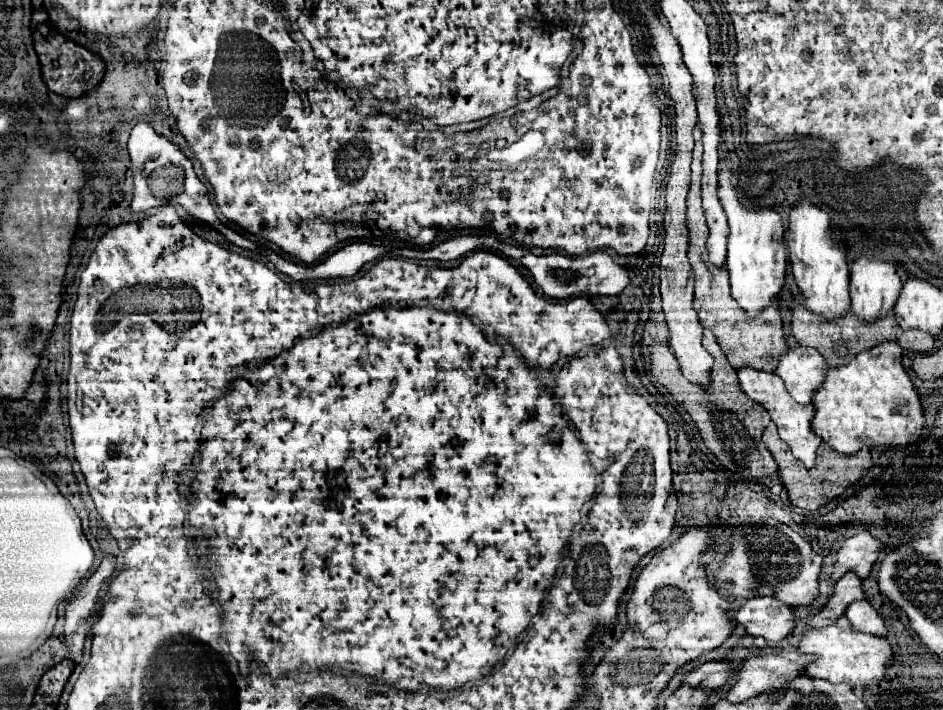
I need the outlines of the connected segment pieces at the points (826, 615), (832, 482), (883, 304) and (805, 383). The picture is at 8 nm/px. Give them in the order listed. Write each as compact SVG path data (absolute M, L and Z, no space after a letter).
M848 573L844 575L838 583L836 583L836 589L834 589L834 595L830 597L828 605L822 607L808 623L810 627L816 627L816 629L822 629L826 625L830 625L834 619L842 617L846 607L858 599L864 597L864 589L862 589L862 579L854 573Z
M770 423L766 429L764 429L764 435L762 435L762 441L764 445L768 447L768 451L772 453L772 457L776 459L778 463L778 473L782 477L782 483L788 491L788 497L790 501L804 509L804 511L818 511L818 507L824 507L826 503L830 503L832 499L840 497L846 487L858 483L866 473L868 469L872 467L872 457L870 457L870 451L862 449L858 453L858 457L842 457L838 455L836 451L832 451L832 447L826 447L826 443L822 443L818 447L818 459L816 459L816 467L806 471L806 467L802 467L802 463L798 459L792 457L792 453L786 453L786 443L782 443L782 439L778 437L776 433L776 427L774 423Z
M858 259L852 267L850 275L850 297L852 297L852 313L862 319L862 323L874 323L874 319L882 319L892 313L894 303L898 301L902 289L902 281L896 273L896 265L882 259Z
M812 347L788 349L780 357L776 375L798 403L812 405L814 391L822 387L822 379L826 377L826 361Z

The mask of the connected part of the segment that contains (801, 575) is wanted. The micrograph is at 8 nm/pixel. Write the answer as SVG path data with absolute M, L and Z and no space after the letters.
M768 519L756 525L740 525L732 529L730 543L732 549L714 577L714 583L722 595L744 599L770 595L790 607L812 605L812 601L818 599L822 557L814 553L810 543L806 543L802 535L788 525L776 519Z

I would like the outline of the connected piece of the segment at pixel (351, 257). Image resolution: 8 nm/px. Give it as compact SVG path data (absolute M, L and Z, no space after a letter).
M350 243L342 249L338 249L336 253L328 255L324 261L314 263L314 265L304 265L304 263L294 263L294 261L286 261L278 255L270 253L270 261L276 265L278 271L282 271L284 275L292 277L292 279L310 279L310 277L318 277L318 279L344 279L344 277L354 277L364 263L370 263L374 259L378 259L384 253L382 247L376 245L368 245L368 243Z

